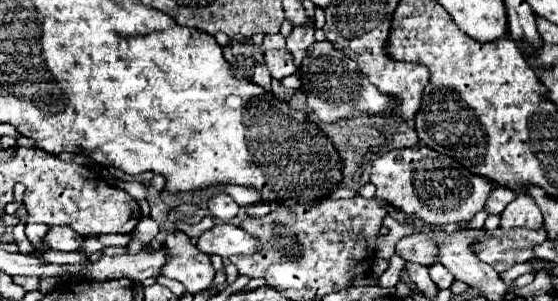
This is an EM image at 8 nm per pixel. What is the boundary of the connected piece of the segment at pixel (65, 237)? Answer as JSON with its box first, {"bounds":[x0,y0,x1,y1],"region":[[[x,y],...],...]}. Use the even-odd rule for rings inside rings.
{"bounds":[43,226,83,252],"region":[[[53,226],[49,234],[43,238],[43,244],[53,250],[63,250],[63,252],[73,252],[81,248],[83,238],[73,232],[69,226]]]}

